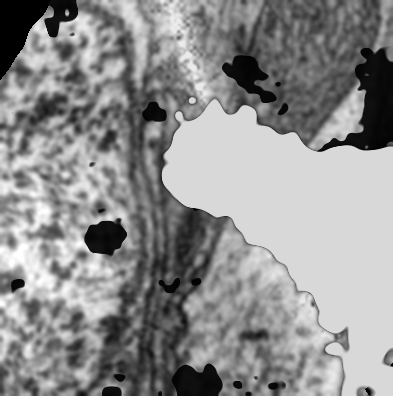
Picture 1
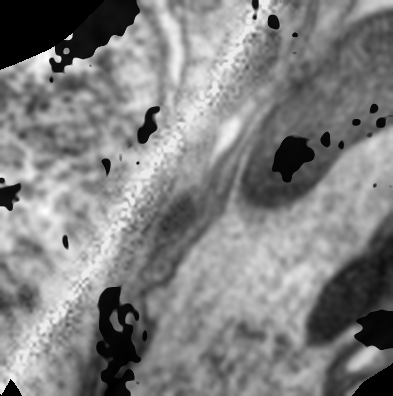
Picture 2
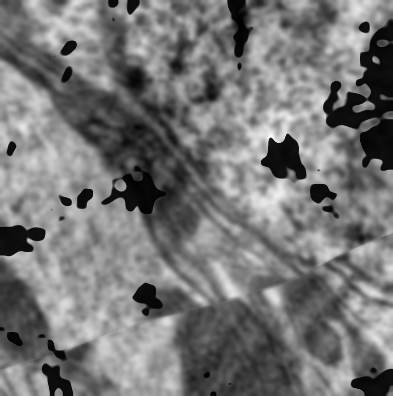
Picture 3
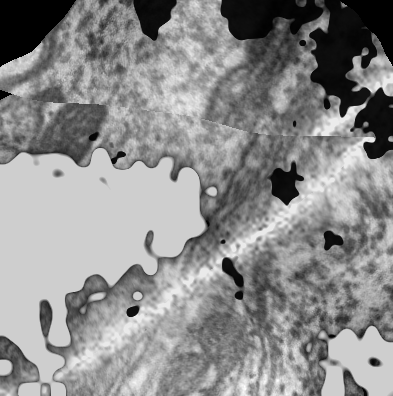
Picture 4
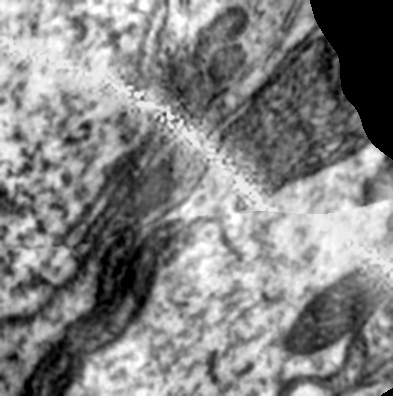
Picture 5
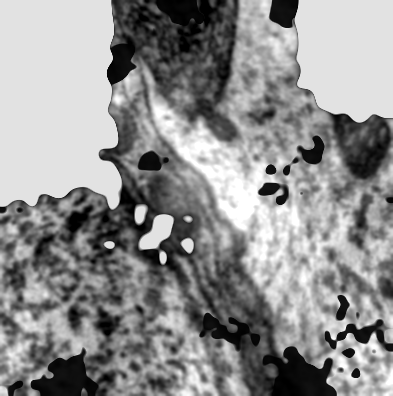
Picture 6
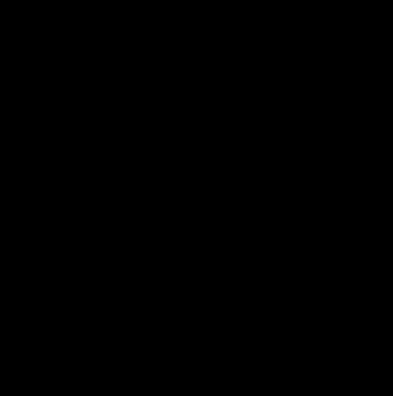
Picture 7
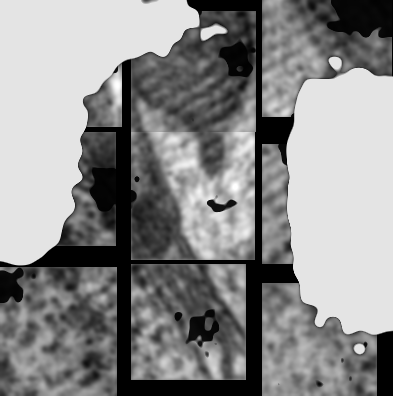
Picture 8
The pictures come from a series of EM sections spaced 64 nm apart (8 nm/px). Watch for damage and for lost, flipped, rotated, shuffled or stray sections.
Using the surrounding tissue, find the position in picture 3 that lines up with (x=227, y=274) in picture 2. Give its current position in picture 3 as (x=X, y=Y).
(x=99, y=229)

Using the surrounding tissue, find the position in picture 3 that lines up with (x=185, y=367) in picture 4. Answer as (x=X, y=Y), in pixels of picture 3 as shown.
(x=317, y=337)

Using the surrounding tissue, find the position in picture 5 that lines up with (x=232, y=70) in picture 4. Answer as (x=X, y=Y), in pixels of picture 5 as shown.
(x=99, y=347)

